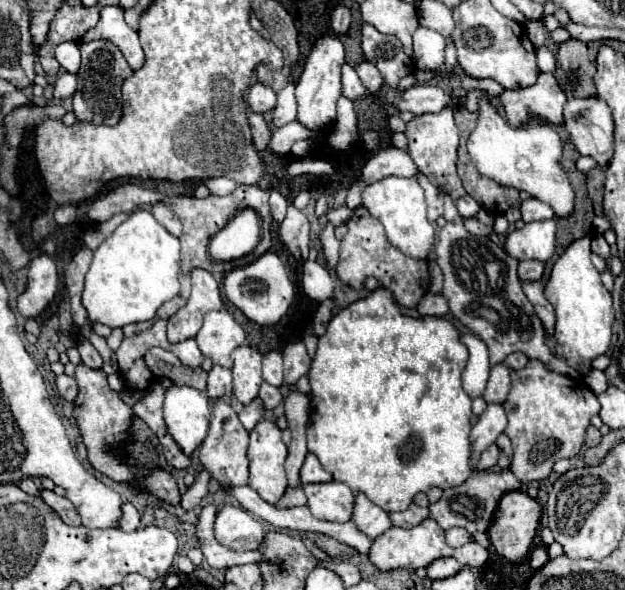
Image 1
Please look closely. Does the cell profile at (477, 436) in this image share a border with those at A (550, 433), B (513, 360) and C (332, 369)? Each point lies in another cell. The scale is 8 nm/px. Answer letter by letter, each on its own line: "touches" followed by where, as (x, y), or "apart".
A: touches (506, 417)
B: apart
C: touches (471, 446)

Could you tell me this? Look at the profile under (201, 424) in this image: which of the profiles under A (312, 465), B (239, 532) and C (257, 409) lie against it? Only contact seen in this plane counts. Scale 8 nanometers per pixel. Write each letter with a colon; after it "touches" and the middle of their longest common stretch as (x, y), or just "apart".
A: apart
B: apart
C: apart

